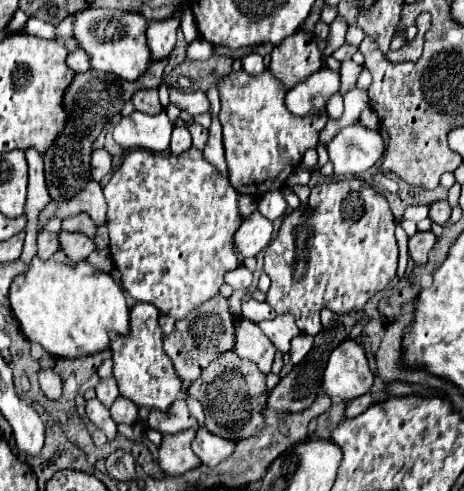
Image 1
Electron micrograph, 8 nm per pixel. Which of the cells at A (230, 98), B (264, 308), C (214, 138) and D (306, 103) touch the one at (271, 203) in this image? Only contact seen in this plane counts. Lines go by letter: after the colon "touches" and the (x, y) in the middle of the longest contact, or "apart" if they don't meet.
A: touches (270, 191)
B: apart
C: apart
D: apart

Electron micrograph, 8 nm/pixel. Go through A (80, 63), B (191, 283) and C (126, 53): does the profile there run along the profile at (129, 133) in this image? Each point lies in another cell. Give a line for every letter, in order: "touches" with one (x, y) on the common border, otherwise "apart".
A: apart
B: touches (147, 149)
C: apart

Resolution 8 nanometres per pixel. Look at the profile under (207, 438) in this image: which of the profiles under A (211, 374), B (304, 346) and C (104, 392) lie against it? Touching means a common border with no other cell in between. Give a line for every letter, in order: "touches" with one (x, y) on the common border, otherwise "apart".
A: touches (219, 435)
B: apart
C: apart

